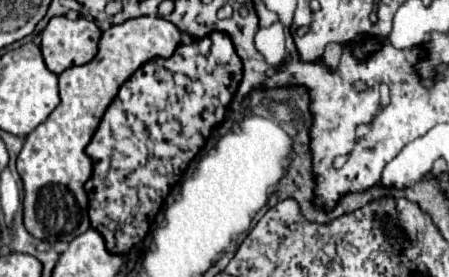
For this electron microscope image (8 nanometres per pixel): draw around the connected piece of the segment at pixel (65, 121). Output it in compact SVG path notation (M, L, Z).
M140 16L110 26L102 32L98 54L88 64L72 66L58 76L62 102L50 112L46 122L26 136L16 162L24 182L24 226L32 236L50 244L58 240L70 242L90 228L84 184L92 176L92 160L86 154L86 146L120 86L142 64L154 56L170 58L178 46L180 30L172 22L160 16Z

